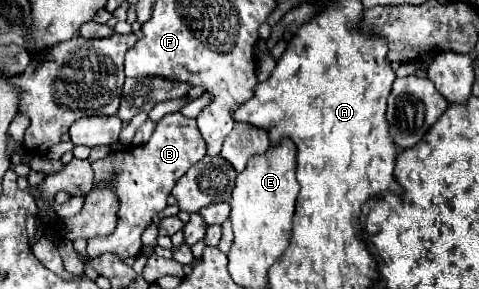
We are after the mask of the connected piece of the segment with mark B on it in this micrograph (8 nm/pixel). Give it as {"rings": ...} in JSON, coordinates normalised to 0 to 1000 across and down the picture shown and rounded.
{"rings":[[[378,388],[349,394],[332,415],[319,471],[299,505],[269,505],[253,533],[228,533],[219,554],[198,554],[190,574],[198,588],[198,644],[207,630],[223,637],[223,602],[240,595],[240,664],[248,678],[248,761],[236,810],[215,824],[182,830],[182,872],[190,893],[236,872],[248,893],[286,886],[294,872],[294,810],[319,768],[319,754],[349,720],[349,685],[365,630],[420,547],[428,540],[428,491],[411,450],[403,408]]]}

